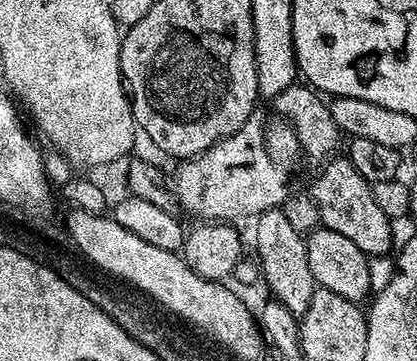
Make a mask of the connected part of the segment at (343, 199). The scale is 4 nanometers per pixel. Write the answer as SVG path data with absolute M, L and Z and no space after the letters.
M349 157L331 158L310 184L308 192L320 208L321 225L332 232L340 232L340 236L346 237L347 240L352 240L352 244L356 244L356 248L360 248L367 256L389 252L392 219L380 212L374 199L373 185L364 180L364 176L356 172L356 168L352 168Z

